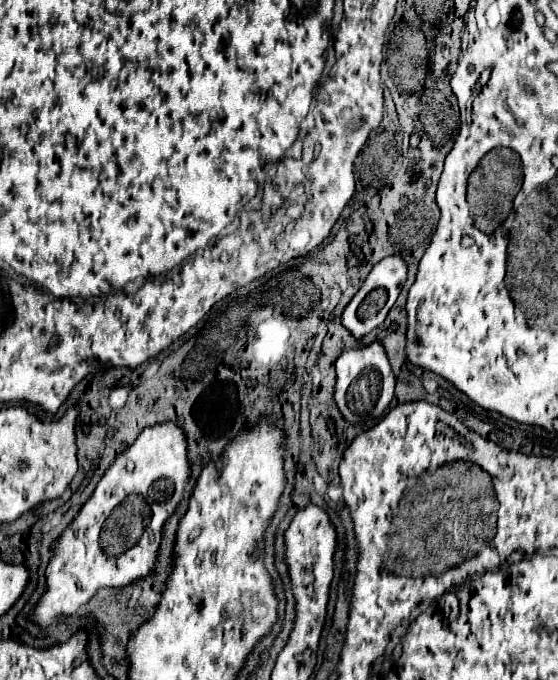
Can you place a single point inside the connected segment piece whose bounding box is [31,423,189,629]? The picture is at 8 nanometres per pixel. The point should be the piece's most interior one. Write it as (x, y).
(119, 527)

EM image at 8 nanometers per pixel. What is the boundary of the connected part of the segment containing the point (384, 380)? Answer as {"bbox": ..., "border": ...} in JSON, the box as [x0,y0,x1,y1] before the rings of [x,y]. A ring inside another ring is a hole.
{"bbox":[335,341,395,423],"border":[[[373,341],[367,347],[353,347],[339,355],[337,359],[337,385],[335,385],[335,403],[339,405],[347,423],[363,423],[367,413],[369,419],[377,421],[389,407],[395,391],[395,375],[391,371],[389,357],[383,343]]]}

